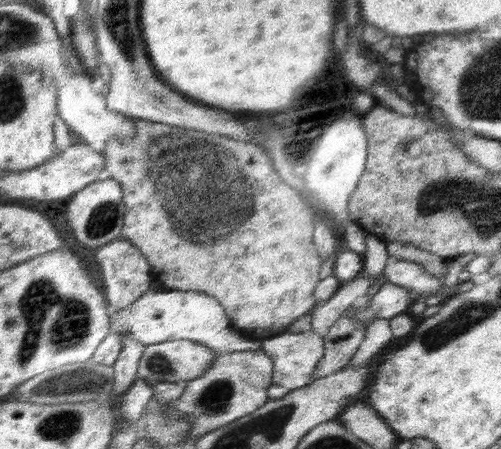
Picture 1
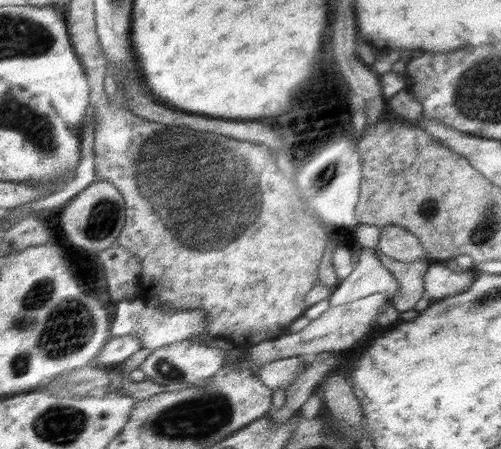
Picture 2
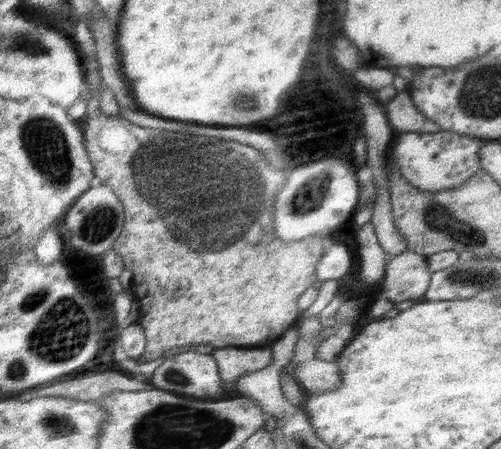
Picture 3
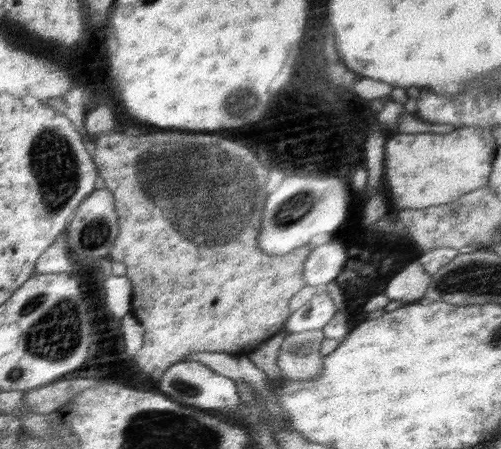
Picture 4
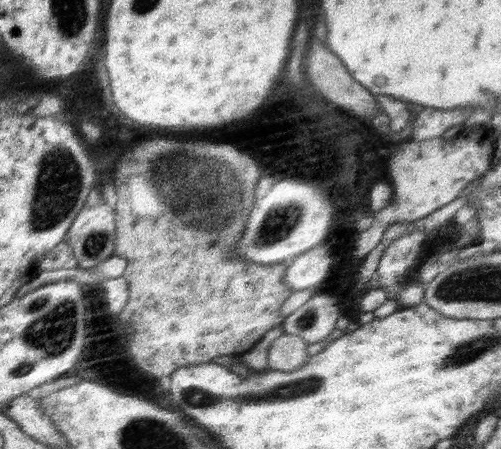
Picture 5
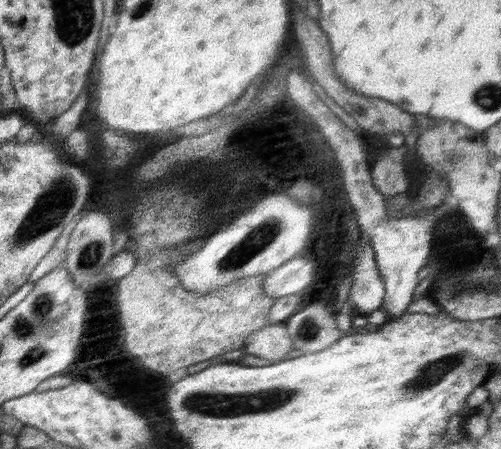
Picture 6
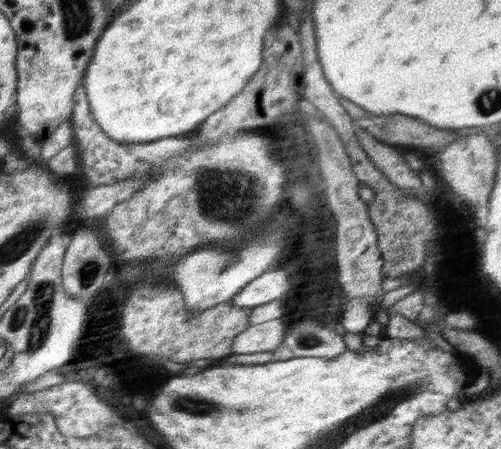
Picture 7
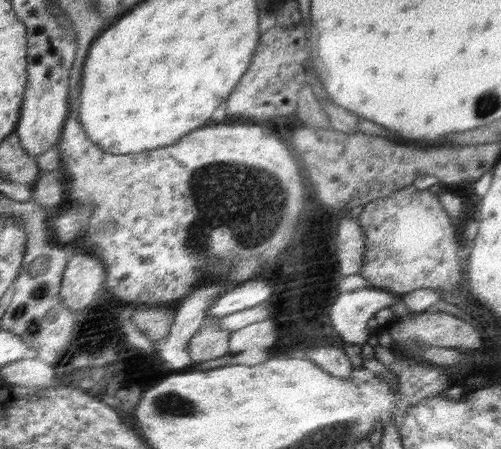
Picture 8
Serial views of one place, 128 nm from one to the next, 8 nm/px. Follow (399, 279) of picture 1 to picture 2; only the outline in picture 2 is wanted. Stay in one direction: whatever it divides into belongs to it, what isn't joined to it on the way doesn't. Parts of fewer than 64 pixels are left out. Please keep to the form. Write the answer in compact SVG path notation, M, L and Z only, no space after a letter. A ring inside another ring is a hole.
M433 261L424 272L424 291L428 298L444 299L449 295L466 292L478 280L478 276L480 271L474 267L468 272L456 271L443 262Z

